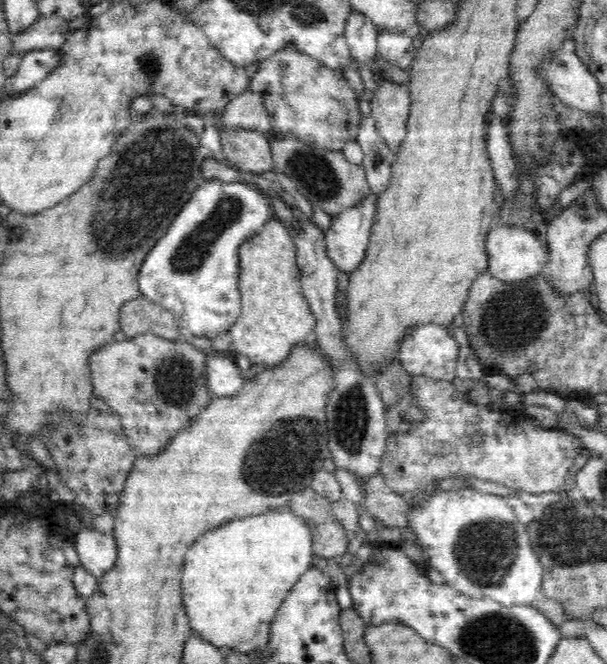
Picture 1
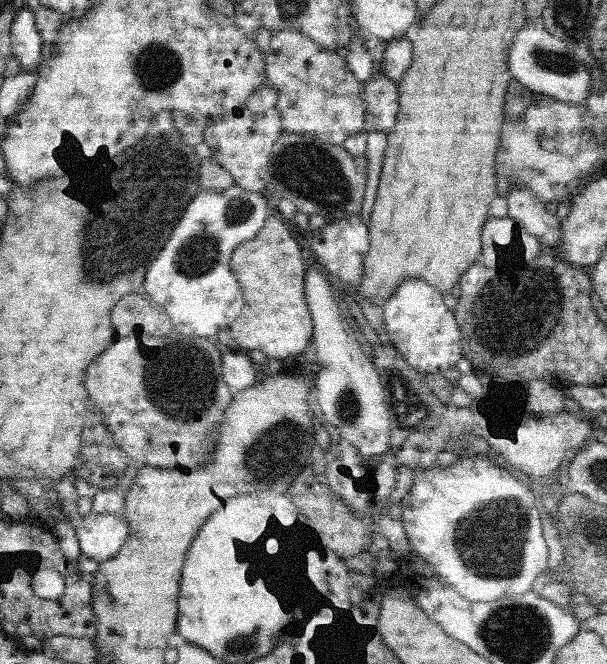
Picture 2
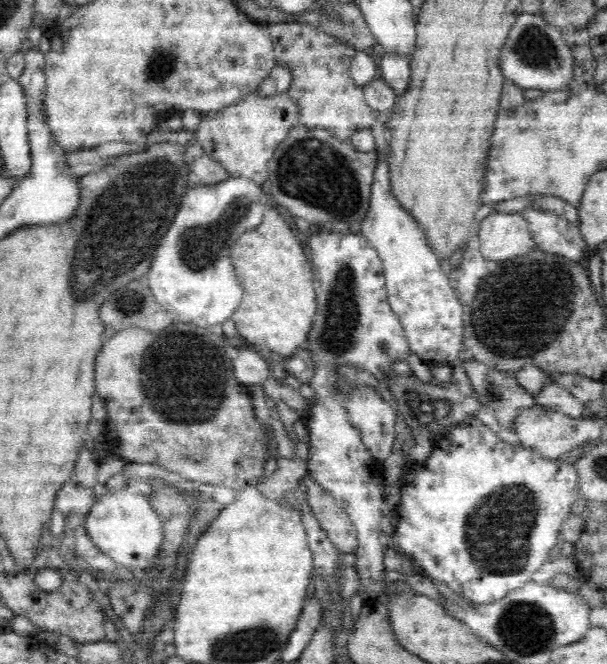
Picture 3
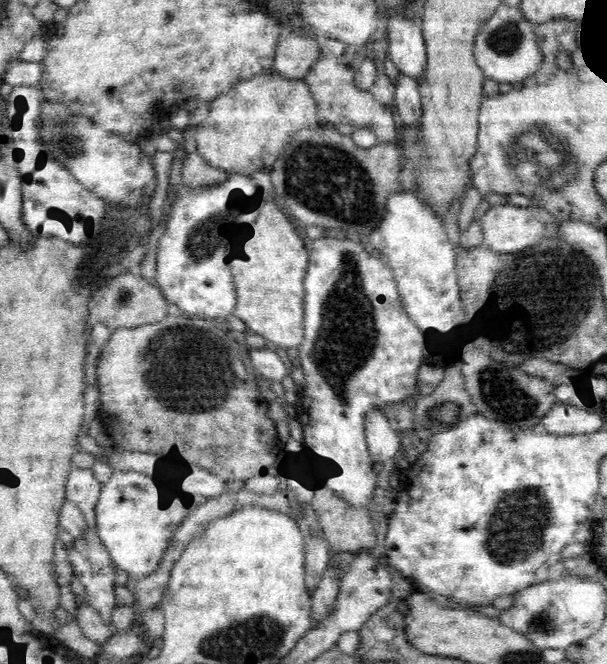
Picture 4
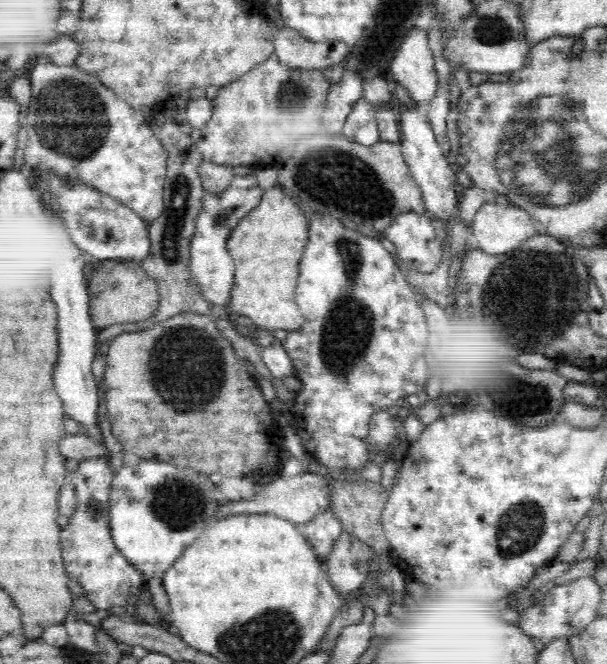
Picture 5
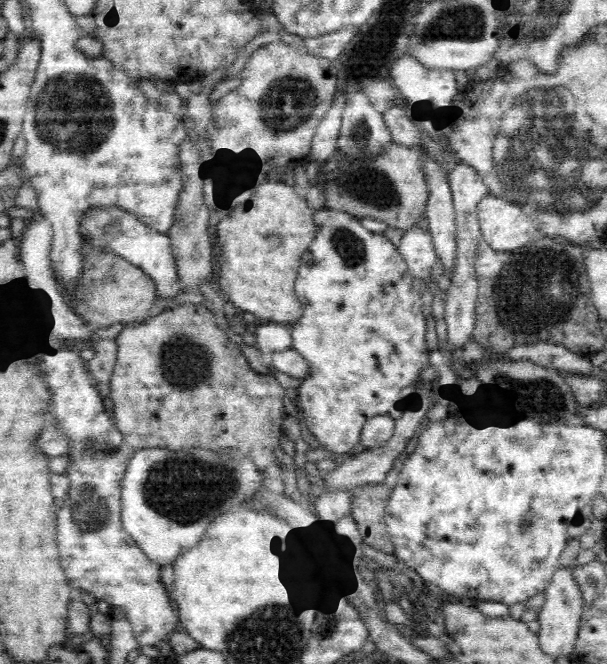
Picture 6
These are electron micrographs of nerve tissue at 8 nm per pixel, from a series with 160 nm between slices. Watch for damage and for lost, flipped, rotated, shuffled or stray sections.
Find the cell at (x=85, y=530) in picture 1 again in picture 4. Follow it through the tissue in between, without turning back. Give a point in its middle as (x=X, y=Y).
(x=137, y=518)

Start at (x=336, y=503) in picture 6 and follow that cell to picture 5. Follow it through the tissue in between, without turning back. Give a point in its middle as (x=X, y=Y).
(x=321, y=533)

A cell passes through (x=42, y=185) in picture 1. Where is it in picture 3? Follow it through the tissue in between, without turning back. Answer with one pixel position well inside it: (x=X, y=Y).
(x=166, y=38)

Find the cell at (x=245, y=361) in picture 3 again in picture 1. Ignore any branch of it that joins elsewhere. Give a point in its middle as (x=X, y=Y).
(x=224, y=379)

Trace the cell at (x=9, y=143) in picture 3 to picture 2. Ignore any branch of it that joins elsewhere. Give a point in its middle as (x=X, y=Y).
(x=15, y=91)

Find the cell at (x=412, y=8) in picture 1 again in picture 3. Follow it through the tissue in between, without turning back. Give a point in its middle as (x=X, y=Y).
(x=387, y=10)

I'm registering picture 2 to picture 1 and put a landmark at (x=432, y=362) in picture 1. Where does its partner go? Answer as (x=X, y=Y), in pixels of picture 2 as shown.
(x=431, y=359)

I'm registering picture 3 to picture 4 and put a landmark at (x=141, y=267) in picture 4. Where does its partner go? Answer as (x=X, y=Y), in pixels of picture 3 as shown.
(x=143, y=264)

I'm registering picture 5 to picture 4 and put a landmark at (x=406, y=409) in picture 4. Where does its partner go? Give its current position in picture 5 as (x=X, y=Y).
(x=406, y=399)

